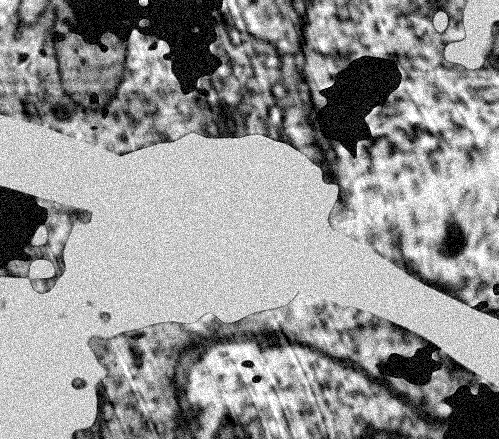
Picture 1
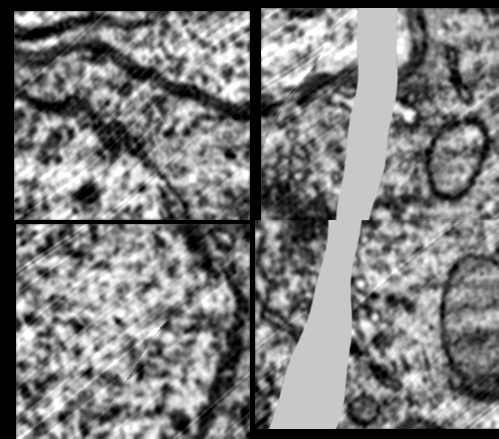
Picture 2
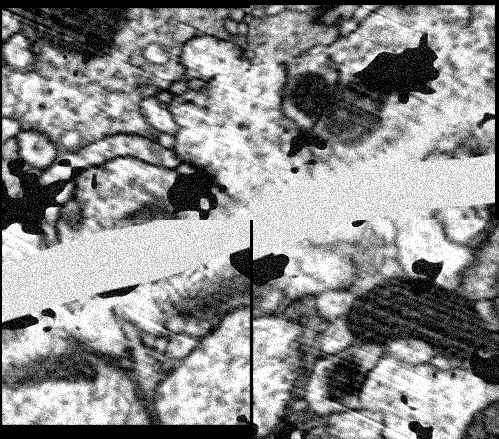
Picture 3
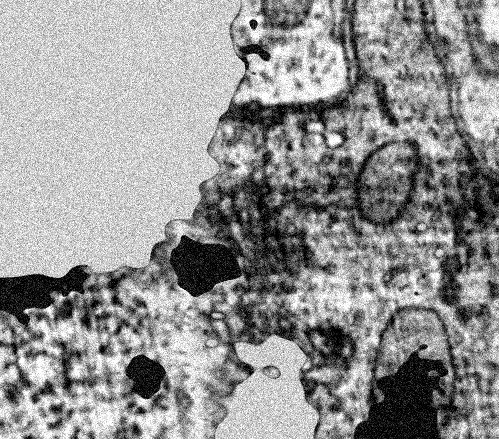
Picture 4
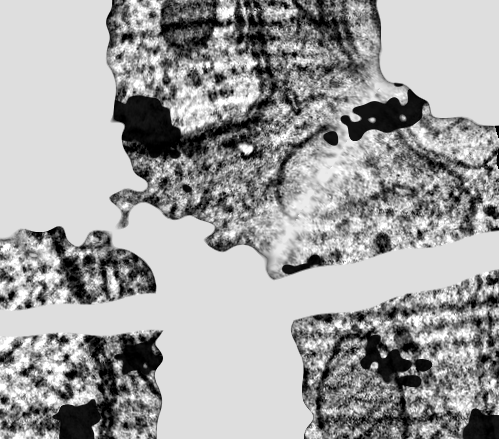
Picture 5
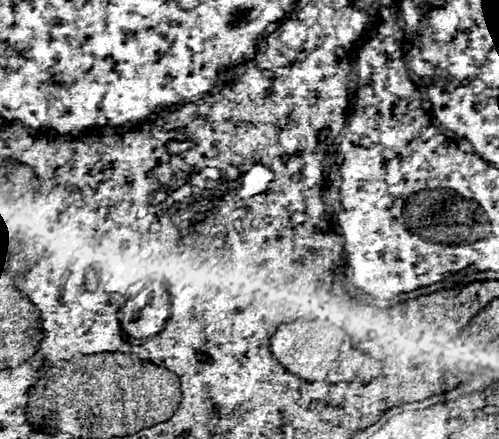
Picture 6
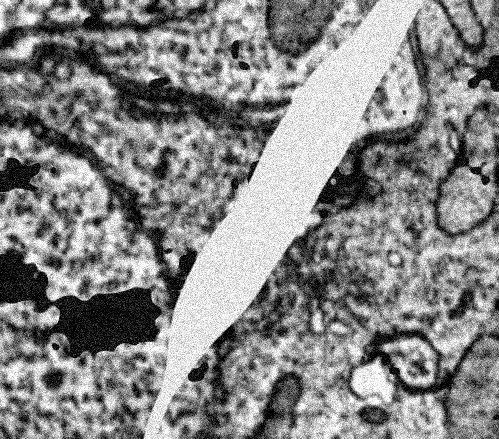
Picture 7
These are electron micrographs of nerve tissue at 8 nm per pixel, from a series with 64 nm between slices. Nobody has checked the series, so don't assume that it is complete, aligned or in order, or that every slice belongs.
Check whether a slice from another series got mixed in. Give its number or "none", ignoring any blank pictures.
3

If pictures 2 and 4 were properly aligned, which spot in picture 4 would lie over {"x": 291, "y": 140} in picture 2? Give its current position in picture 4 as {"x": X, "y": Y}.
{"x": 259, "y": 166}

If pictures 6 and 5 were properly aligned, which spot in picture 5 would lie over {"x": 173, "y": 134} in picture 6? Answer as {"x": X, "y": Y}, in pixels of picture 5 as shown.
{"x": 97, "y": 290}

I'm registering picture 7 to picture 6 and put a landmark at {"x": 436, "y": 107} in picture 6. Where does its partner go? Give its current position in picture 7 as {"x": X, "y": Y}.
{"x": 189, "y": 4}

